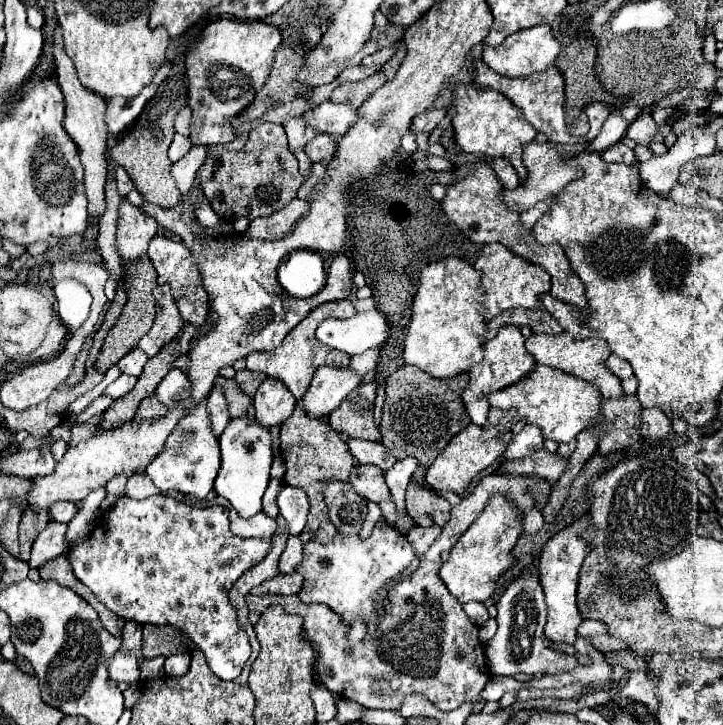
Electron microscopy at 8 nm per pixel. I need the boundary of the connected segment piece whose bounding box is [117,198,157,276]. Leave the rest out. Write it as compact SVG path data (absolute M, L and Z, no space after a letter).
M123 198L119 206L119 228L117 228L117 246L119 246L123 276L133 262L137 262L143 254L147 254L147 246L155 236L155 232L157 232L157 222Z

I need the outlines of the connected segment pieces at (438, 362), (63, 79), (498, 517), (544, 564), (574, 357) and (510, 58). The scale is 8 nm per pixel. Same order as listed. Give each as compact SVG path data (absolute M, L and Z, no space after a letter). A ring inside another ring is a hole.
M445 258L435 264L423 268L419 278L419 288L413 300L413 316L407 328L403 358L407 364L421 368L423 372L431 374L433 378L451 378L471 370L471 364L481 362L481 346L485 336L485 306L483 306L483 292L481 292L481 274L465 260L459 258Z
M59 22L55 24L55 34L53 34L53 58L55 58L57 82L59 82L61 92L65 96L65 120L63 120L63 126L67 130L67 134L79 146L79 154L81 154L83 168L85 168L85 192L87 192L87 200L89 200L89 218L91 220L99 220L99 216L105 210L103 188L105 188L105 182L107 182L107 160L105 160L105 152L107 152L105 100L99 94L89 92L87 88L83 88L81 82L77 80L75 66L73 66L71 58L65 54L65 48L63 48L63 36L61 36Z
M495 494L487 502L481 516L467 528L461 540L451 548L451 554L447 562L441 566L439 576L447 590L461 604L471 600L485 602L487 598L491 598L499 576L515 564L513 548L523 532L523 518L519 514L521 510L517 508L517 504L513 504L513 500L509 500L509 496Z
M573 522L565 530L561 530L557 536L553 536L541 552L541 586L545 592L547 602L547 624L545 624L545 636L555 644L575 644L577 642L577 626L581 622L581 616L577 612L577 576L579 568L587 556L587 546L583 540L579 540L579 526Z
M563 332L559 336L549 336L549 334L531 334L527 340L525 340L525 348L527 352L535 358L537 364L543 364L543 366L549 366L549 368L557 368L561 372L567 372L575 378L581 378L581 380L587 380L587 382L593 382L601 396L603 398L619 398L623 396L623 390L621 390L621 380L609 372L609 368L605 366L609 354L611 354L611 348L605 340L601 338L587 338L587 340L577 340L573 338L569 332Z
M545 24L545 26L535 26L535 28L529 28L523 32L515 32L511 36L507 36L505 42L497 48L485 46L483 48L483 62L501 76L523 78L523 76L529 76L535 72L543 72L547 66L551 66L557 60L559 54L561 54L561 44L551 34L551 26Z

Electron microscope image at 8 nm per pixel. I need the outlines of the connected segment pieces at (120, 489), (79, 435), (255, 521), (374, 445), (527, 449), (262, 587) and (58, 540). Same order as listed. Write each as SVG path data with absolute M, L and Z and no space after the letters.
M119 474L115 476L111 482L107 482L107 494L115 494L115 496L123 496L125 494L125 482L127 482L129 474Z
M93 416L93 418L91 418L89 422L85 422L85 424L75 424L75 426L71 428L71 440L69 440L69 446L75 446L75 444L79 444L79 442L91 438L91 436L97 432L99 420L101 420L101 416Z
M231 508L229 520L231 520L231 532L239 538L269 538L277 530L277 522L269 518L265 512L259 512L253 518L245 520Z
M351 438L347 442L347 446L349 446L349 452L353 454L355 462L359 462L359 464L375 464L383 472L387 472L397 462L397 458L391 452L387 452L385 446L379 444L379 442L365 442L365 440Z
M527 424L507 446L503 460L515 460L515 458L523 458L523 456L531 456L533 452L543 448L543 432L539 426L531 426Z
M299 572L293 574L277 574L275 578L255 586L251 592L253 594L285 594L285 596L293 596L299 594L303 586L303 576Z
M51 520L49 526L41 532L41 536L33 542L29 566L39 570L49 560L65 554L69 550L67 540L65 540L65 532L67 532L67 524L59 524L59 522Z

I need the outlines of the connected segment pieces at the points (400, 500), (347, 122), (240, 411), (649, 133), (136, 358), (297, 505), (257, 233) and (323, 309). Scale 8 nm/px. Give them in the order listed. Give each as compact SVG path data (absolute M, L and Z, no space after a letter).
M403 458L385 474L387 486L393 494L395 504L397 504L397 512L401 512L401 514L405 512L405 488L411 482L411 476L413 476L417 466L419 464L417 464L415 458Z
M323 102L313 110L307 110L303 116L307 124L315 128L315 132L327 132L337 136L343 136L359 120L359 114L351 104L335 102Z
M219 376L215 380L215 384L225 390L225 398L227 398L227 406L229 406L231 418L243 418L243 416L247 416L247 408L251 404L251 398L239 390L237 382L235 380L225 380L225 378Z
M643 112L627 130L627 136L631 140L635 140L637 144L649 144L659 132L659 126L655 124L655 120L651 118L649 112Z
M135 348L135 350L129 352L127 356L123 356L123 360L119 360L117 368L119 368L121 372L129 374L129 376L139 376L139 374L143 372L143 366L145 366L147 360L149 360L149 356L147 356L143 350Z
M283 486L281 492L277 494L277 508L281 512L281 516L287 522L287 534L291 536L299 536L305 520L307 520L307 512L309 512L309 502L303 490L293 488L293 486Z
M293 198L285 208L271 214L269 218L255 218L249 224L247 236L263 238L263 240L285 238L295 228L295 224L307 214L309 214L309 204L305 200Z
M347 299L328 302L327 304L318 306L305 320L301 320L301 322L297 324L295 330L291 330L291 332L285 336L283 344L277 346L271 354L265 354L265 352L259 354L259 352L255 352L255 354L247 356L247 370L255 372L255 374L261 372L261 374L265 374L265 376L269 376L269 378L281 380L281 382L291 390L291 394L293 394L297 400L301 400L303 394L307 392L309 382L311 382L311 378L313 378L313 374L315 374L317 368L321 368L321 366L347 368L347 366L349 366L349 356L347 356L347 354L341 354L341 352L337 352L337 350L319 342L319 340L315 338L315 328L327 318L349 318L349 316L353 316L355 312L352 302Z

